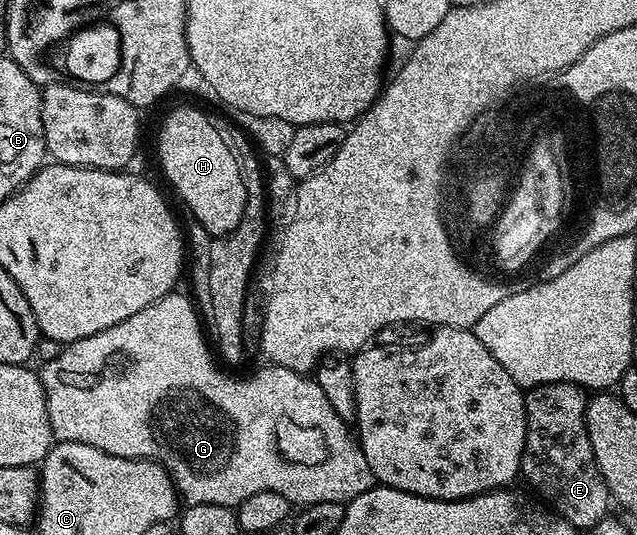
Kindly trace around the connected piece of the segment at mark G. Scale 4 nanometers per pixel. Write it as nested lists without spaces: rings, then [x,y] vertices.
[[[174,291],[166,297],[160,297],[155,303],[143,307],[143,311],[135,311],[135,315],[131,315],[131,319],[123,319],[123,323],[115,323],[115,327],[107,327],[107,331],[87,335],[87,339],[79,339],[64,346],[61,353],[55,355],[55,359],[44,362],[39,369],[47,399],[47,415],[51,419],[54,438],[57,441],[87,443],[91,447],[99,447],[99,451],[107,455],[157,462],[169,472],[169,478],[173,480],[173,488],[177,490],[178,498],[185,505],[219,503],[236,507],[243,503],[243,499],[256,495],[259,491],[279,491],[279,495],[283,495],[283,499],[287,499],[290,506],[304,507],[315,503],[348,503],[363,495],[363,491],[374,488],[373,472],[371,467],[367,467],[367,459],[363,455],[354,430],[346,421],[339,419],[339,415],[335,415],[335,407],[331,407],[327,395],[323,395],[323,387],[319,387],[316,379],[272,363],[266,364],[266,369],[259,370],[257,377],[232,377],[229,373],[220,373],[217,370],[218,362],[211,352],[210,342],[208,345],[204,335],[201,334],[201,327],[203,328],[203,321],[194,302],[188,296],[185,298],[181,291]]]

